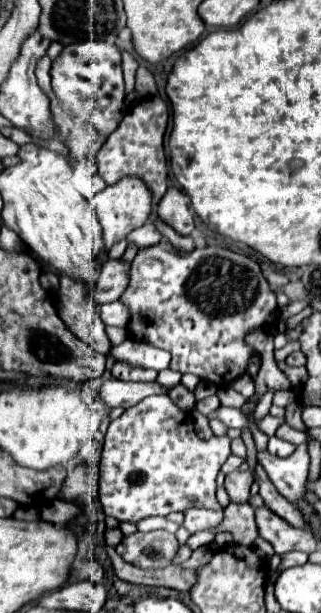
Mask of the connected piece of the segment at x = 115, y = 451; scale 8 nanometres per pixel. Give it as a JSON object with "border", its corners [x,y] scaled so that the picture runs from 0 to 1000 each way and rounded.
{"border":[[[483,644],[433,654],[427,661],[402,664],[371,684],[346,687],[321,742],[315,742],[315,781],[308,781],[308,804],[315,824],[327,840],[346,840],[371,850],[427,853],[433,847],[470,840],[526,840],[539,834],[576,834],[601,827],[639,830],[695,830],[670,814],[670,778],[713,746],[713,713],[664,713],[632,719],[614,713],[601,697],[601,677],[564,670],[526,644]]]}

